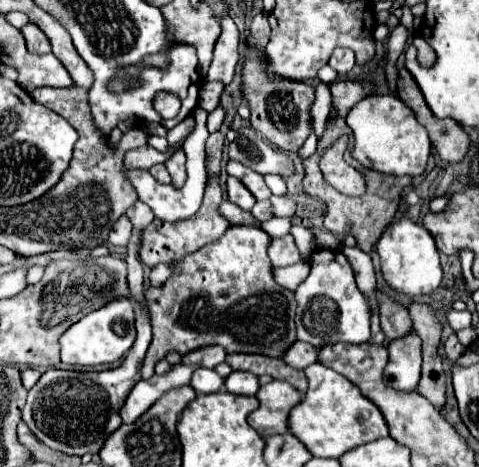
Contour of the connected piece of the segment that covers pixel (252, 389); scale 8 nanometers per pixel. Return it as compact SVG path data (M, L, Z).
M232 371L224 383L228 393L234 395L254 395L258 391L258 377L248 371Z

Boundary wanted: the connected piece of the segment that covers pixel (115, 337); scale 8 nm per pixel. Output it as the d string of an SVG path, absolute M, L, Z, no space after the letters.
M120 297L88 313L78 323L68 327L66 333L60 337L60 357L62 357L62 363L70 363L70 365L114 363L132 347L134 339L136 339L134 307L132 307L132 301L128 301L126 297Z

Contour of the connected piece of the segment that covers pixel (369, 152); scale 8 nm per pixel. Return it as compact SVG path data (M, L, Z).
M368 95L348 113L346 123L354 131L354 159L368 169L390 175L420 175L430 157L430 139L426 129L416 121L410 107L394 95Z

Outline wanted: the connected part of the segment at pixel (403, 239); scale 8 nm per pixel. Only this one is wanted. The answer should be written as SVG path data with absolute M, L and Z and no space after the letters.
M400 219L392 223L382 237L378 239L378 255L380 255L380 271L390 289L400 291L402 295L416 299L422 293L432 293L442 281L440 255L434 245L434 237L420 225L410 219Z

